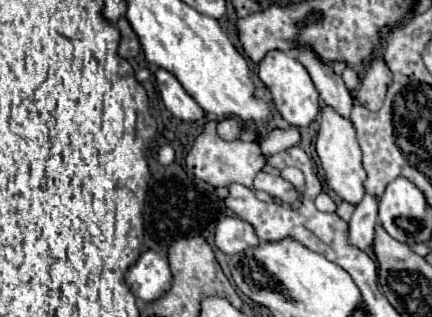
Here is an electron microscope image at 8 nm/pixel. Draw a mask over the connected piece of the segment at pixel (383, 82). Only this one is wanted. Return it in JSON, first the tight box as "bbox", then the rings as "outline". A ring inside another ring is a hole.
{"bbox":[356,58,392,112],"outline":[[[376,58],[372,62],[370,70],[366,72],[366,76],[362,78],[362,86],[356,92],[358,104],[362,104],[364,108],[370,108],[372,112],[382,108],[390,82],[392,82],[392,74],[390,74],[386,62],[382,58]]]}

